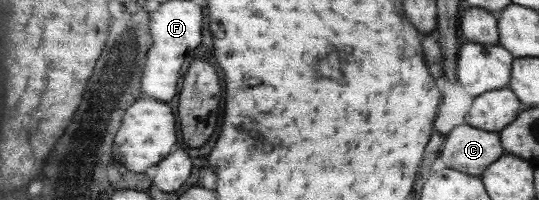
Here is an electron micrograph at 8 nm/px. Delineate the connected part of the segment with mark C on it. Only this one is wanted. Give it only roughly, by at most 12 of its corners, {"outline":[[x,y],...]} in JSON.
{"outline":[[461,124],[440,145],[449,169],[481,177],[501,134]]}

